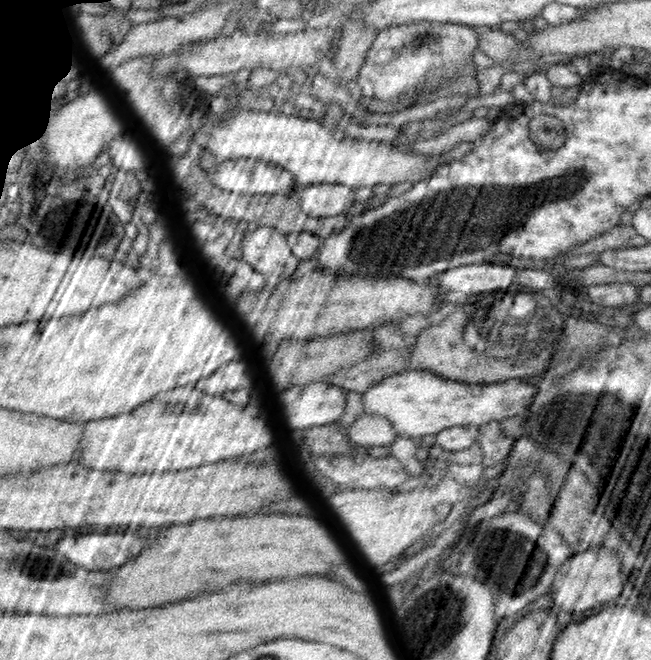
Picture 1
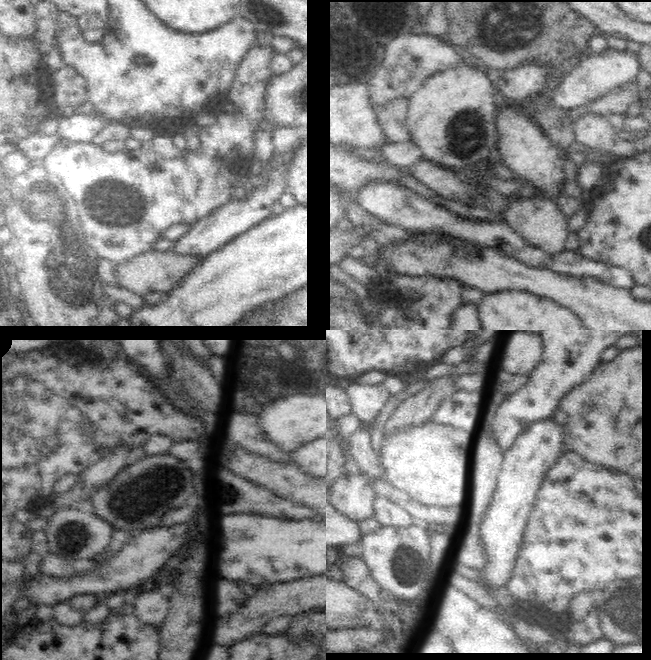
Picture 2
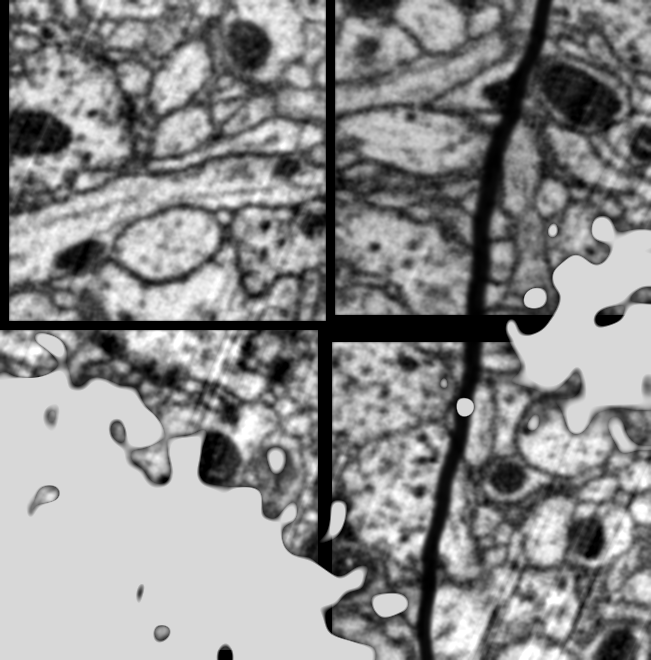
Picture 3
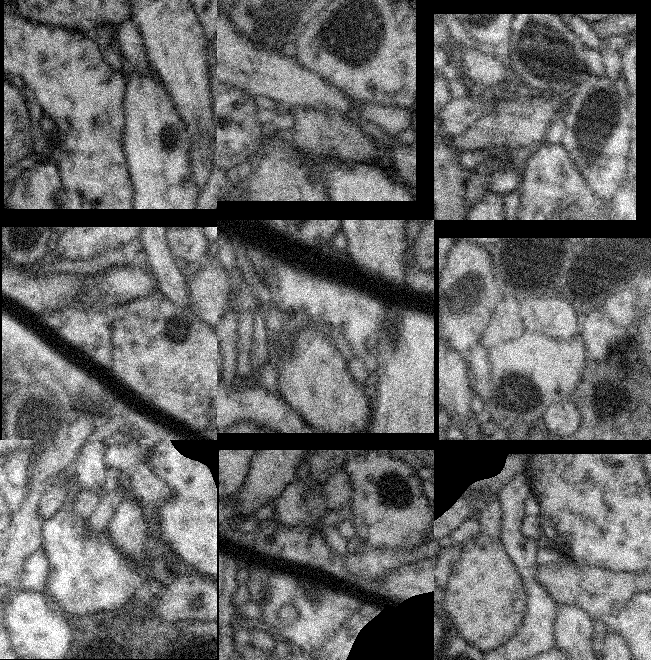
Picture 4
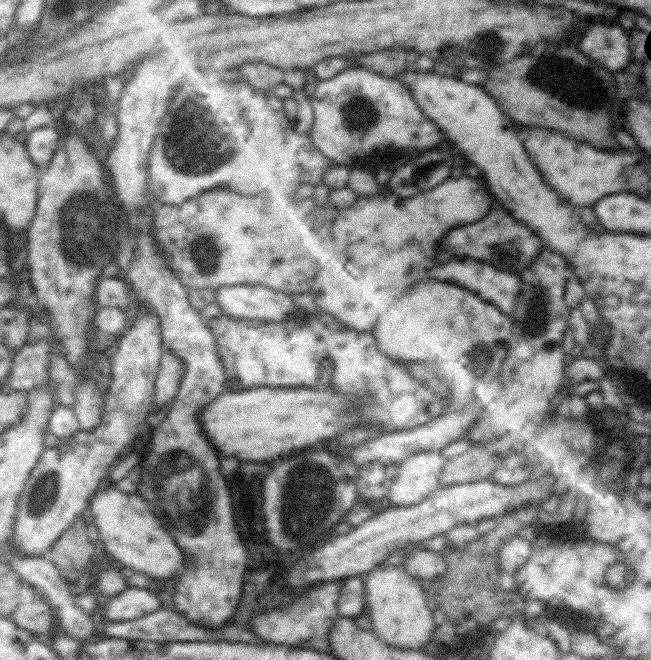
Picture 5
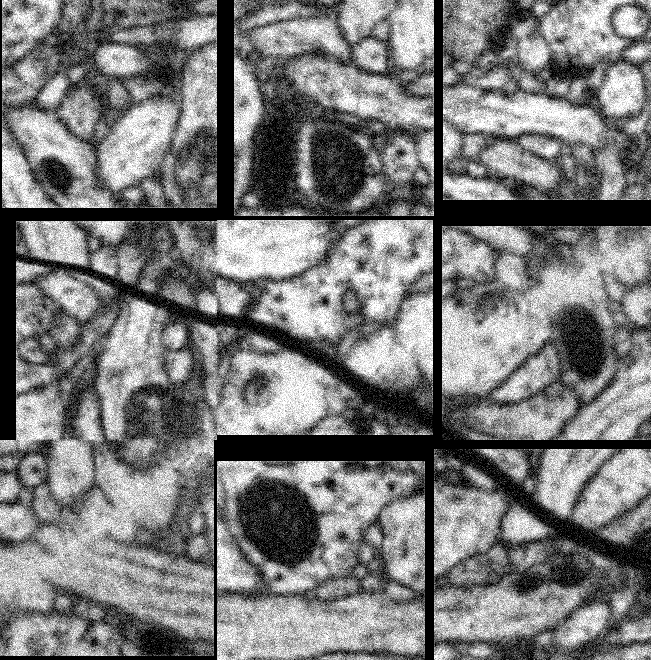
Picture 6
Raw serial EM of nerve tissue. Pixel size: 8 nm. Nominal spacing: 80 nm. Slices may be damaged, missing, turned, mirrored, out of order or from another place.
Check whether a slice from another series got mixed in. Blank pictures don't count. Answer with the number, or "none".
1

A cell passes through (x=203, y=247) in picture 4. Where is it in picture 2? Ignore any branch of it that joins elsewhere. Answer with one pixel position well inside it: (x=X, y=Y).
(x=521, y=351)

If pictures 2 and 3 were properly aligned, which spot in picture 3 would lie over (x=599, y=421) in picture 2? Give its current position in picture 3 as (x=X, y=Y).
(x=401, y=387)

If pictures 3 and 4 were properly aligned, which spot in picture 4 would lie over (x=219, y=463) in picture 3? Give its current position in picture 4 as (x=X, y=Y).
(x=352, y=23)

